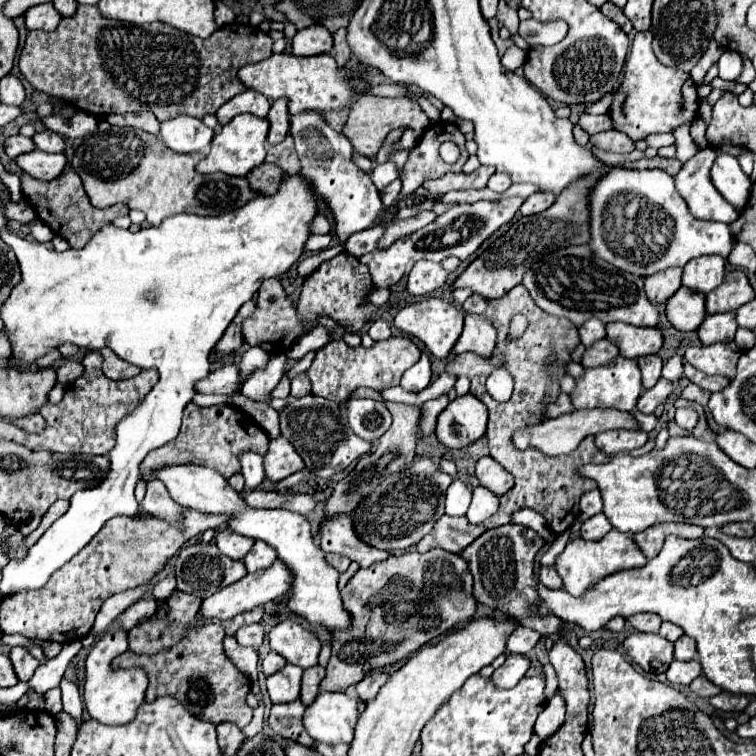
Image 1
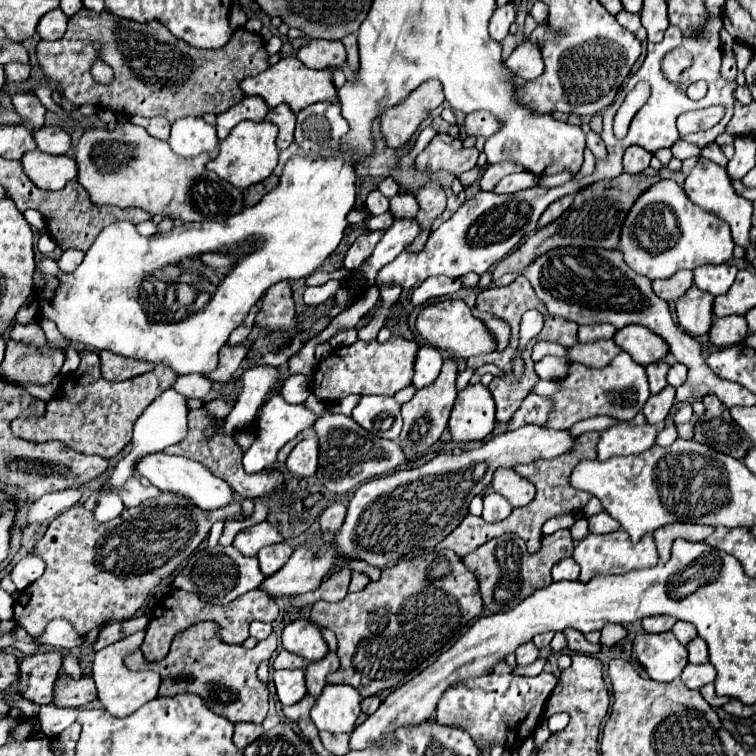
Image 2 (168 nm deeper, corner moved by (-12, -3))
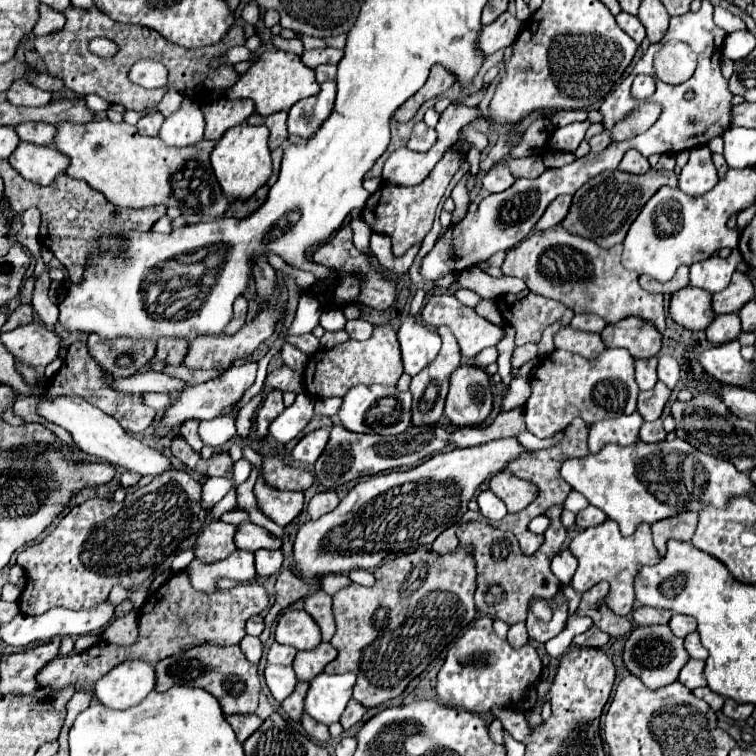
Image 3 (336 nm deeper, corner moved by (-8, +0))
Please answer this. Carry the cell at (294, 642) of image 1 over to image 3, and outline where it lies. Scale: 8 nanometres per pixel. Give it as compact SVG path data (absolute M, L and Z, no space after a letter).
M288 609L278 617L274 637L282 645L296 647L298 651L308 651L316 647L320 639L320 627L316 621L302 609Z

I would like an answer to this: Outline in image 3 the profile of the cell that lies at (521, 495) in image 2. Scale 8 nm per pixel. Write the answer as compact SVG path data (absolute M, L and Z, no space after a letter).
M508 469L496 473L490 479L490 491L504 501L508 513L518 513L536 499L536 485L516 477Z

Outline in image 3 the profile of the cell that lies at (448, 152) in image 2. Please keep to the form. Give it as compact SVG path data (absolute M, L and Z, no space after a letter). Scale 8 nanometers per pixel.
M420 121L420 123L414 125L412 135L410 135L406 147L410 151L428 151L434 143L436 143L436 131L430 129L430 127L426 127L424 121Z

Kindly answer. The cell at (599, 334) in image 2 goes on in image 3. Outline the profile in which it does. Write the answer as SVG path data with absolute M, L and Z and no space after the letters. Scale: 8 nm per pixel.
M576 313L572 323L572 329L580 329L580 331L592 331L592 333L602 333L602 329L606 327L606 321L602 317L596 317L594 313Z

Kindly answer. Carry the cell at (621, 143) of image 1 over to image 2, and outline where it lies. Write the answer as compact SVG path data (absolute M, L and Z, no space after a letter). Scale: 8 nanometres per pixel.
M628 146L626 152L624 152L624 172L630 172L630 174L636 174L636 172L642 172L644 168L650 166L650 158L652 154L650 152L644 152L644 148L640 146Z

